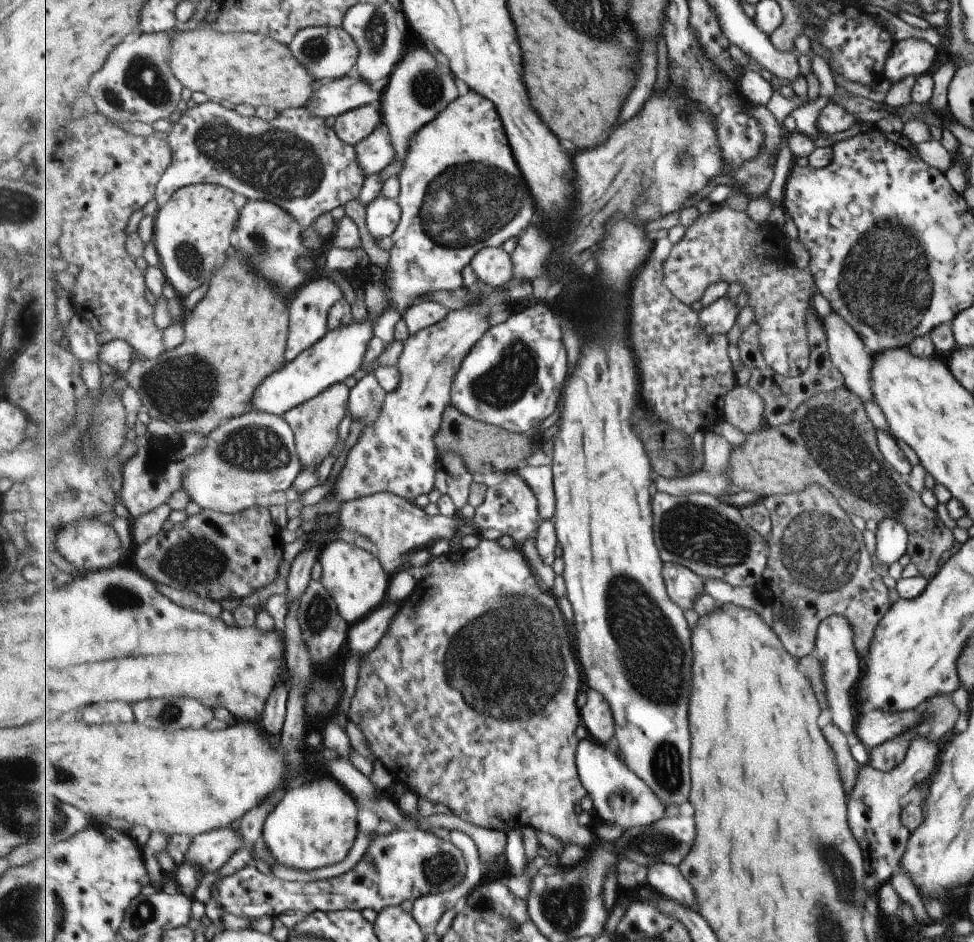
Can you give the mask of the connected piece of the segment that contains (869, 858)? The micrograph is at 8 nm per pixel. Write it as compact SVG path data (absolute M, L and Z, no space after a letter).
M915 738L907 754L904 754L903 762L895 766L895 770L879 774L867 764L858 771L853 786L845 791L847 826L857 840L863 856L863 882L867 890L876 892L879 886L895 873L895 866L899 862L899 856L905 852L905 844L909 838L909 832L899 821L901 807L907 804L907 793L915 786L921 786L921 782L929 776L935 766L937 754L937 744L925 742L923 738Z

